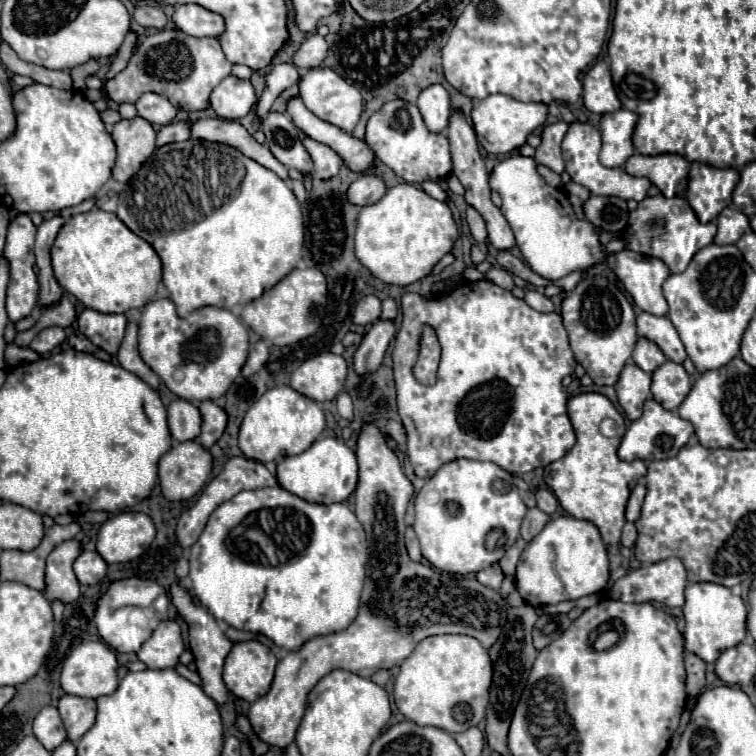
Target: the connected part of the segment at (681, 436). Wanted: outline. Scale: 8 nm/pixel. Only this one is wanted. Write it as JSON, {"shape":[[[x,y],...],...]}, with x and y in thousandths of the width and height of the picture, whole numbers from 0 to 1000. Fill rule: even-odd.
{"shape":[[[858,528],[858,530],[853,530],[851,549],[845,554],[840,554],[832,562],[829,573],[824,575],[821,589],[819,589],[819,604],[824,610],[840,610],[840,607],[851,607],[851,610],[858,610],[858,607],[885,607],[885,604],[896,602],[896,597],[914,581],[914,575],[917,575],[917,562],[911,557],[901,554],[890,544],[877,541],[866,528]]]}

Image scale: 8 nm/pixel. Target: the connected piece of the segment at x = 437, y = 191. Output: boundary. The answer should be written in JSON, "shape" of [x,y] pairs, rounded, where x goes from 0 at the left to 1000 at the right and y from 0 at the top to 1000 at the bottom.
{"shape":[[[560,239],[557,242],[557,250],[565,255],[565,258],[570,258],[573,263],[581,263],[581,266],[591,266],[591,255],[575,242],[575,239]]]}

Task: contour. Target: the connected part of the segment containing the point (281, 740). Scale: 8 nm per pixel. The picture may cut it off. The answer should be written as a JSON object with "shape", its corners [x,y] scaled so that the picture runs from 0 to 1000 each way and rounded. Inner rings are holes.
{"shape":[[[499,562],[480,565],[470,599],[475,612],[470,681],[483,700],[488,721],[483,782],[475,811],[459,832],[414,843],[403,848],[396,861],[382,861],[380,869],[369,872],[358,911],[353,919],[332,930],[327,943],[337,970],[353,985],[380,988],[390,978],[409,914],[440,885],[459,885],[464,890],[491,896],[501,885],[517,885],[528,880],[562,843],[583,837],[620,840],[647,858],[663,840],[663,832],[671,821],[673,803],[660,782],[636,774],[628,763],[583,758],[570,747],[541,739],[536,729],[534,706],[538,696],[534,685],[549,647],[536,631],[525,602],[512,591]]]}

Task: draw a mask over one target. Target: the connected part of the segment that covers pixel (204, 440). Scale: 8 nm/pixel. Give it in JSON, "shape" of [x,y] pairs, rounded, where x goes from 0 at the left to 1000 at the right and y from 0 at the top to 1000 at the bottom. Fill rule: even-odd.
{"shape":[[[266,530],[263,541],[269,549],[269,565],[266,565],[263,583],[266,589],[271,589],[271,594],[276,594],[279,589],[284,589],[292,581],[300,565],[300,546],[295,538],[284,536],[282,530]]]}

